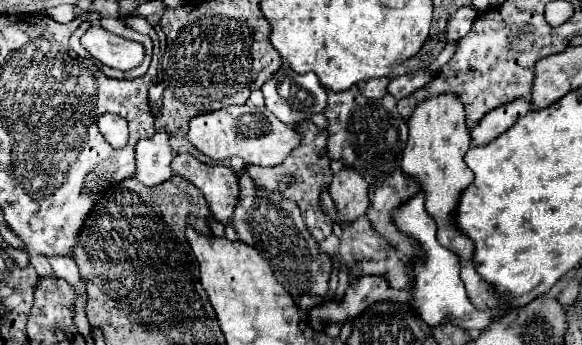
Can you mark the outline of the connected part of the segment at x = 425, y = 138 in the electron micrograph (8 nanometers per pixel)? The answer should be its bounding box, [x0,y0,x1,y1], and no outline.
[402,92,498,308]

